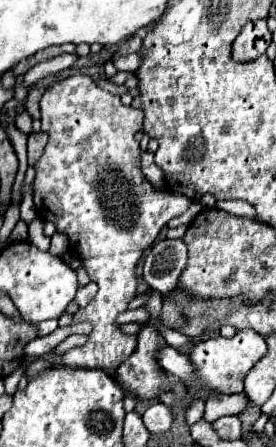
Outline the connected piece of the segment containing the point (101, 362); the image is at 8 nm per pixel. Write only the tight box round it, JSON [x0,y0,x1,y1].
[34,75,190,373]

